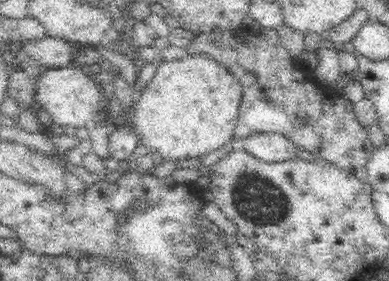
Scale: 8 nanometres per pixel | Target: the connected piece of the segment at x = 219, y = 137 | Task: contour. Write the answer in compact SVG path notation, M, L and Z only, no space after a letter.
M188 54L176 60L168 60L158 64L154 78L144 88L139 88L136 102L136 113L130 125L139 136L138 140L146 147L150 147L164 158L178 159L200 158L210 152L237 143L235 136L239 109L242 104L242 81L234 75L224 63L210 54Z

